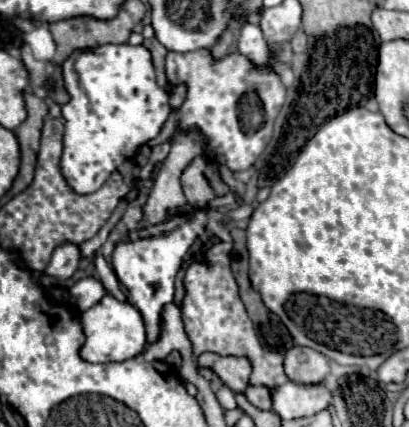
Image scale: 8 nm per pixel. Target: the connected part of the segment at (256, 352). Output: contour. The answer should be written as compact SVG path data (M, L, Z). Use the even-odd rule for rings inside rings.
M215 243L203 263L191 263L185 273L185 299L183 299L183 323L185 333L193 343L195 357L203 351L213 351L223 357L247 357L253 363L253 385L259 387L279 387L287 383L287 375L283 371L283 355L267 351L261 347L255 327L245 311L245 305L239 297L239 289L235 277L231 273L231 245Z

